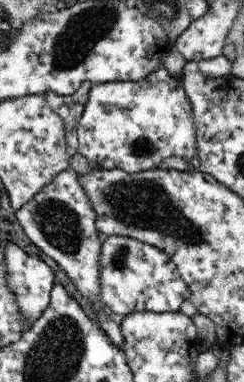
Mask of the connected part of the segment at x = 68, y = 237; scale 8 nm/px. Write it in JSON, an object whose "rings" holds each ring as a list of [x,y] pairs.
{"rings":[[[70,169],[57,174],[47,186],[26,202],[25,206],[16,210],[17,220],[30,241],[59,264],[71,284],[74,284],[83,298],[91,304],[101,330],[104,330],[117,347],[122,348],[124,340],[120,324],[110,320],[108,311],[101,302],[99,262],[102,236],[99,236],[95,227],[97,213],[77,177]]]}

